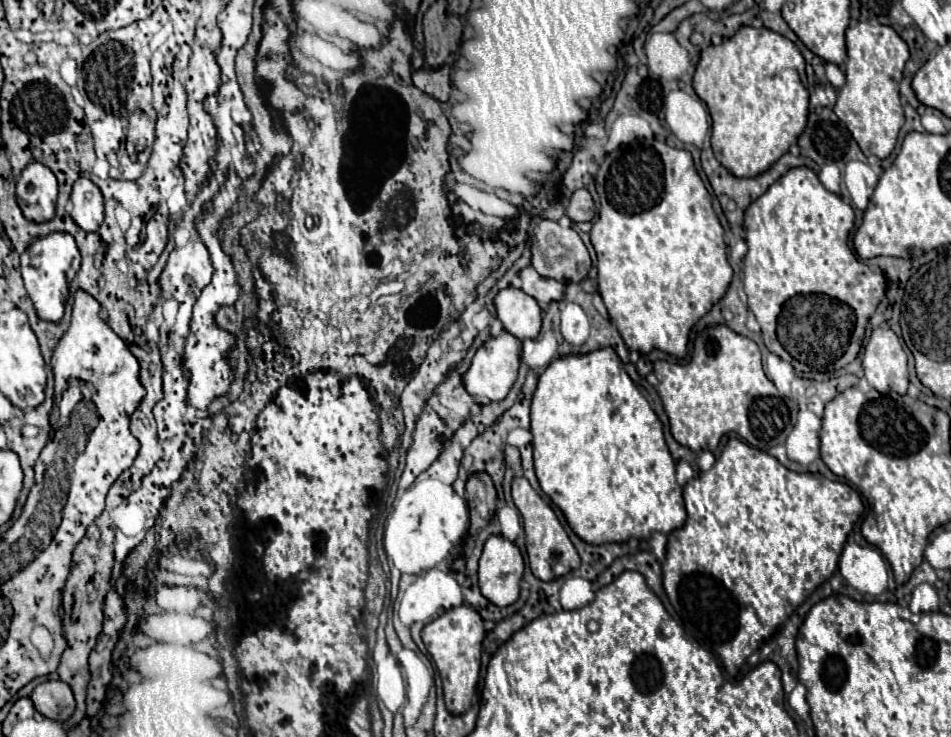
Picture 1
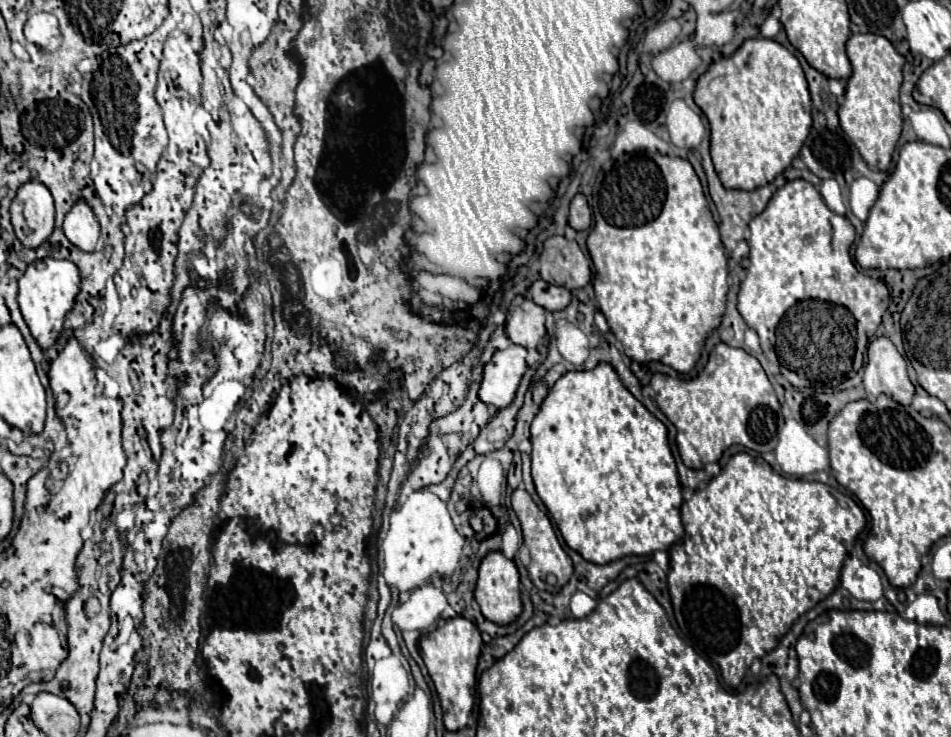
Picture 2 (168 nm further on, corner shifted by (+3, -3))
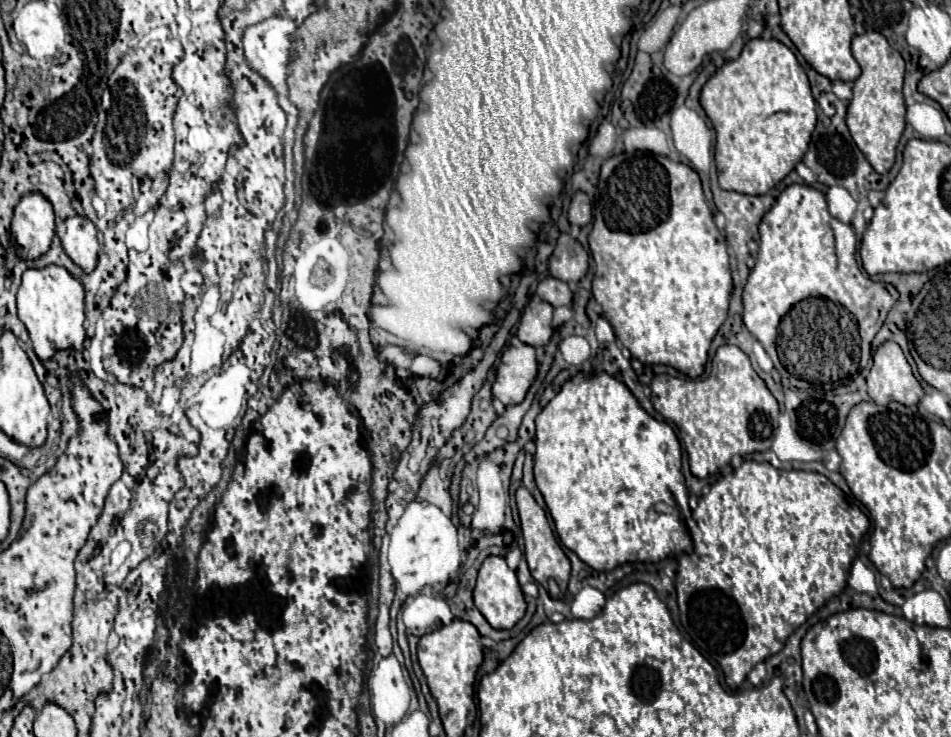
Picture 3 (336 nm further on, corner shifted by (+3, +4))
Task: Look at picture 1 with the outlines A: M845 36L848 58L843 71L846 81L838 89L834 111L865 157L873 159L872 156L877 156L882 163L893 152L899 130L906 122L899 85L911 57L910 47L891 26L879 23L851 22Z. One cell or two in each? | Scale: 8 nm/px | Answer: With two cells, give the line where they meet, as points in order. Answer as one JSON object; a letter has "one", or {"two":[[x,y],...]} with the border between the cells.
{"A":"one"}

